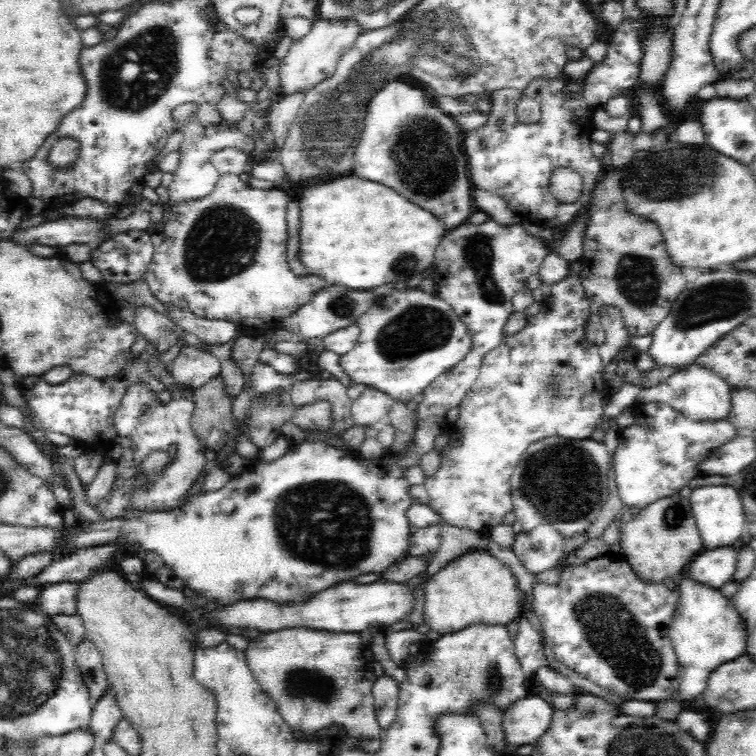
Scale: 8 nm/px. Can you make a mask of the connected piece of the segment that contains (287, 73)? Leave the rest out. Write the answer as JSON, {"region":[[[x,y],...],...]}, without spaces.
{"region":[[[318,17],[313,20],[310,33],[298,39],[298,42],[293,42],[288,54],[280,62],[279,76],[281,84],[279,94],[290,97],[290,94],[305,93],[312,90],[316,84],[320,84],[322,80],[330,78],[336,70],[340,58],[354,46],[359,34],[358,25],[351,22],[350,19],[342,20],[342,22],[330,22]]]}

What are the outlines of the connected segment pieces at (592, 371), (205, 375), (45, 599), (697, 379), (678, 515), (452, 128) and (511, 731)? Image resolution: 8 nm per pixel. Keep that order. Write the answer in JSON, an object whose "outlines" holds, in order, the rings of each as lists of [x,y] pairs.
{"outlines":[[[[569,264],[571,271],[568,271],[566,276],[555,282],[552,285],[552,292],[550,292],[550,298],[548,298],[548,304],[541,306],[541,311],[528,318],[527,323],[522,330],[515,332],[514,334],[505,336],[499,345],[490,350],[486,354],[485,358],[482,358],[482,364],[480,366],[480,372],[478,378],[474,381],[474,384],[470,386],[470,390],[465,394],[462,402],[457,406],[459,409],[459,416],[455,423],[447,429],[445,432],[448,436],[448,444],[446,444],[444,451],[441,454],[441,464],[439,470],[430,478],[426,480],[423,486],[428,492],[430,503],[426,506],[439,514],[444,522],[450,525],[460,528],[467,529],[472,532],[480,532],[482,530],[489,531],[492,527],[503,524],[502,518],[508,514],[508,512],[513,511],[513,501],[511,500],[511,486],[510,480],[512,474],[522,454],[526,452],[526,448],[533,442],[541,441],[546,437],[553,437],[554,435],[562,438],[571,438],[576,440],[582,440],[586,438],[591,438],[592,433],[599,424],[604,420],[602,404],[610,398],[612,395],[610,393],[611,387],[609,381],[604,380],[604,368],[612,362],[612,359],[618,354],[619,350],[622,352],[626,346],[629,345],[629,334],[627,330],[620,330],[620,338],[618,338],[618,322],[616,322],[616,328],[610,328],[606,330],[605,341],[600,344],[600,346],[592,345],[588,339],[586,339],[586,326],[588,325],[588,320],[590,318],[590,299],[584,292],[584,287],[582,287],[582,282],[579,276],[574,276],[574,270],[577,266]]],[[[188,345],[180,349],[168,371],[180,385],[194,390],[220,376],[220,365],[216,355]]],[[[58,582],[42,587],[37,602],[39,609],[50,617],[74,615],[78,612],[75,584],[71,582]]],[[[692,363],[678,368],[675,373],[654,387],[643,387],[636,398],[636,403],[662,401],[680,414],[696,421],[720,420],[726,418],[730,412],[731,389],[731,386],[728,386],[720,377],[715,376],[711,370]]],[[[679,493],[652,502],[646,508],[640,509],[638,514],[625,518],[620,526],[620,553],[630,563],[634,573],[648,581],[663,583],[668,578],[676,576],[682,578],[690,561],[704,551],[697,522],[692,514],[690,500],[683,498]]],[[[402,80],[387,81],[367,104],[364,127],[354,154],[354,176],[382,182],[404,198],[434,213],[446,230],[472,215],[472,186],[462,152],[462,128],[428,102],[420,88]]],[[[535,692],[506,710],[502,716],[502,729],[511,754],[514,748],[535,744],[548,730],[553,718],[550,704]]]]}

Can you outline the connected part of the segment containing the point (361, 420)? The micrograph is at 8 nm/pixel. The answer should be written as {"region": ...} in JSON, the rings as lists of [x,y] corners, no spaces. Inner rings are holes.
{"region":[[[367,387],[352,401],[351,417],[356,425],[378,426],[386,421],[395,400],[385,392]]]}

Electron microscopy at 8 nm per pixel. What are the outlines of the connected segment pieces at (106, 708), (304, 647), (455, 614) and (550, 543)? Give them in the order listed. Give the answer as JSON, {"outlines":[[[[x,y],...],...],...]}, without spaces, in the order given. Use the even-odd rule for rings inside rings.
{"outlines":[[[[108,688],[106,694],[104,694],[96,704],[93,704],[89,724],[89,728],[91,728],[93,732],[93,737],[96,738],[96,740],[108,742],[108,740],[112,739],[112,734],[114,734],[114,724],[116,724],[122,716],[122,711],[112,694],[112,689]]],[[[310,627],[283,628],[276,632],[264,632],[251,639],[245,655],[253,678],[275,702],[277,711],[292,730],[312,734],[331,724],[340,724],[347,731],[347,740],[381,738],[382,730],[376,720],[372,696],[372,686],[377,679],[373,672],[374,657],[369,644],[361,641],[359,633],[328,632],[310,629]]],[[[474,550],[450,560],[444,568],[433,574],[423,589],[426,597],[424,622],[442,635],[460,631],[469,625],[508,625],[516,621],[523,612],[522,595],[517,588],[514,573],[486,550]]],[[[539,525],[530,533],[522,531],[515,534],[512,551],[514,551],[518,560],[522,562],[522,565],[528,569],[529,573],[533,575],[542,574],[542,572],[546,572],[550,568],[561,566],[561,560],[566,556],[563,549],[564,544],[565,539],[560,537],[551,525]]]]}

